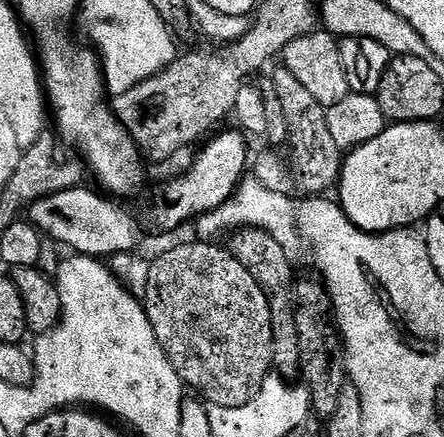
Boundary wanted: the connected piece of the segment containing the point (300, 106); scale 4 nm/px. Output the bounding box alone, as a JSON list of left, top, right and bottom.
[252,70,345,198]

